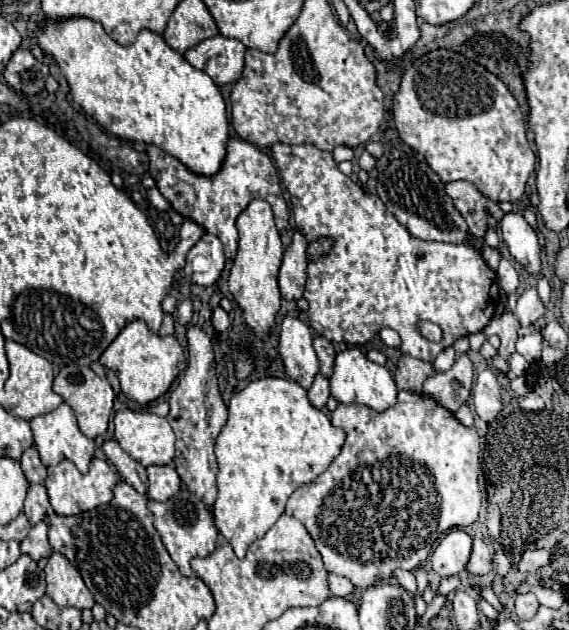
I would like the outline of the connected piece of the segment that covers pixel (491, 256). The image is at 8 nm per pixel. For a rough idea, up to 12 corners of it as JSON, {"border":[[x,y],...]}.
{"border":[[484,246],[483,258],[488,266],[496,271],[499,266],[501,251]]}

